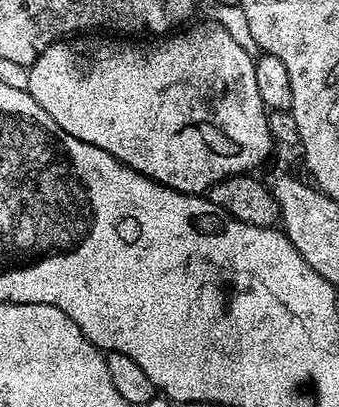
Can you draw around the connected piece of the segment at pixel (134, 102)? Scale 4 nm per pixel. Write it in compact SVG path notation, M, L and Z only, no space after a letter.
M200 20L197 26L189 25L171 36L161 37L159 40L117 40L112 38L88 38L92 36L76 36L71 40L52 42L41 54L33 60L31 66L27 67L28 83L26 89L34 100L70 136L82 140L86 144L94 144L118 161L125 162L130 168L134 168L142 176L154 180L159 186L174 188L183 194L203 195L215 182L223 178L229 178L231 174L246 174L255 171L255 166L260 166L274 151L272 133L268 127L269 111L264 101L258 96L258 83L254 77L256 63L253 58L246 56L246 52L234 41L234 36L226 32L217 22L211 20Z

